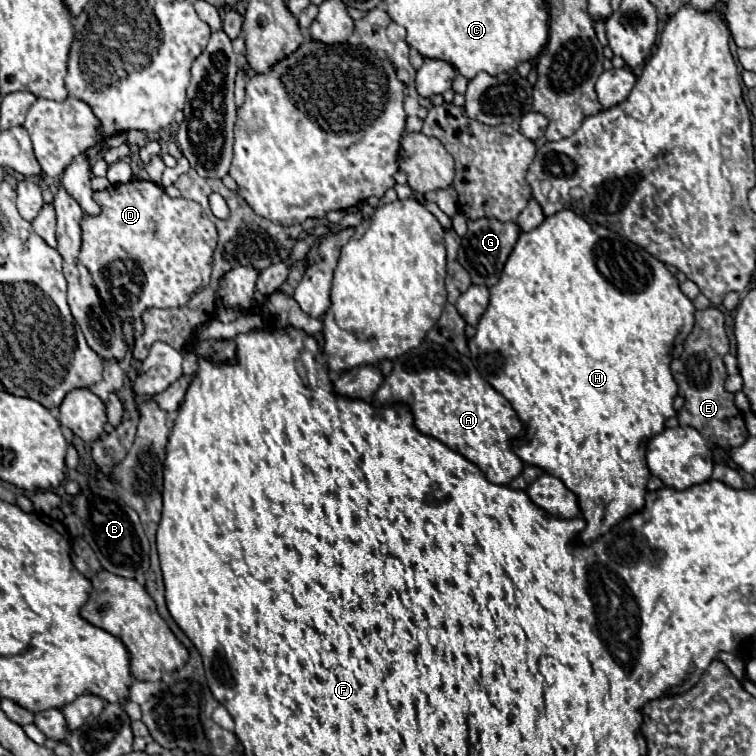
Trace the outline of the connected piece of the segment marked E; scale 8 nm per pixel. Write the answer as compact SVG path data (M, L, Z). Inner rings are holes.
M717 306L695 312L695 328L685 340L681 358L671 362L671 374L679 386L679 394L685 398L685 406L679 412L679 424L693 426L705 438L727 438L729 446L741 446L749 432L745 420L735 406L733 394L725 390L727 370L723 356L729 352L729 340L725 334L725 312Z

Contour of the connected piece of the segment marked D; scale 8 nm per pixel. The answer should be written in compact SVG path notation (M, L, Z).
M143 180L113 184L107 190L95 192L93 198L101 212L97 216L83 214L83 244L79 250L79 262L89 270L91 284L97 288L97 294L107 310L121 322L139 318L151 306L183 306L191 294L209 284L213 252L217 248L217 228L195 200L169 198L157 184Z

